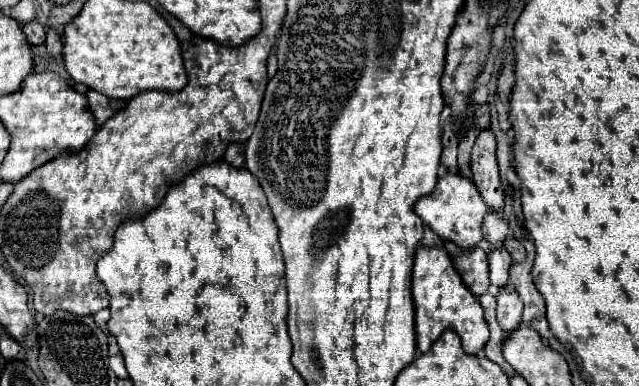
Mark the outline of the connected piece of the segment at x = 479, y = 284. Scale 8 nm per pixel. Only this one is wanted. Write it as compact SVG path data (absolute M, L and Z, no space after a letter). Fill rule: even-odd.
M452 241L444 243L446 251L450 253L456 271L460 273L462 281L466 283L466 287L478 297L482 293L488 291L490 281L488 281L488 255L484 249L480 247L472 247L472 249L462 249Z

